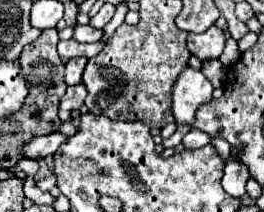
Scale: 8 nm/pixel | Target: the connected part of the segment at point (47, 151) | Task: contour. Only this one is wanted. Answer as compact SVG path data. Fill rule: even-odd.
M52 132L52 134L48 134L48 136L36 136L36 138L32 138L28 144L24 144L22 154L24 154L24 158L44 160L46 156L54 154L64 140L66 140L66 136L60 134L60 132Z

